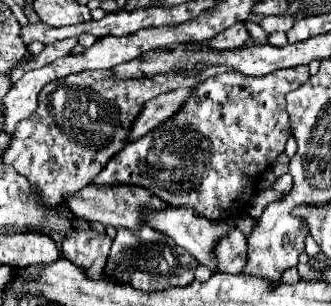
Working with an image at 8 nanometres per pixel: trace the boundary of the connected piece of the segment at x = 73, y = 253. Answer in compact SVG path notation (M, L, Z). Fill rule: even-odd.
M74 230L62 240L62 256L96 280L104 270L104 260L108 258L110 246L112 240L106 234L102 236L94 230Z

